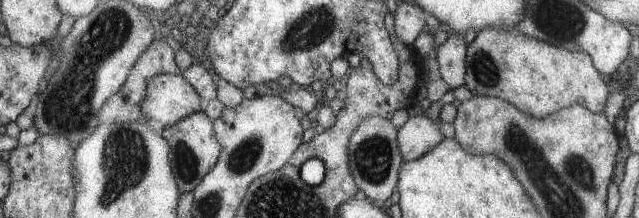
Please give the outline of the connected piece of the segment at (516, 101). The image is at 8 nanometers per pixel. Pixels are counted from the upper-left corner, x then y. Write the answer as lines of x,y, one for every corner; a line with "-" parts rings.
495,28
478,31
474,40
466,47
464,57
464,87
474,96
500,98
511,103
518,111
542,119
570,105
581,105
592,113
604,113
604,99
608,99
608,89
594,69
589,54
566,51
558,46
530,39
515,32
496,31

